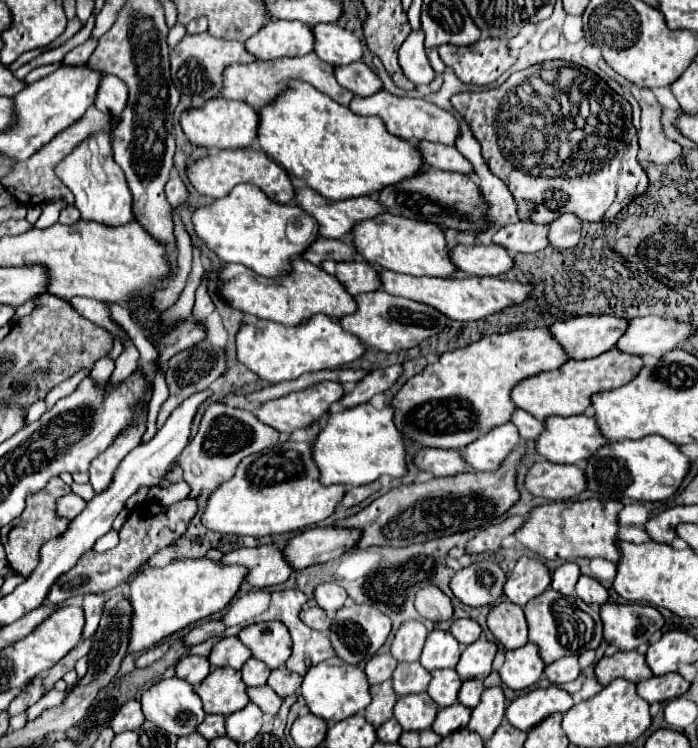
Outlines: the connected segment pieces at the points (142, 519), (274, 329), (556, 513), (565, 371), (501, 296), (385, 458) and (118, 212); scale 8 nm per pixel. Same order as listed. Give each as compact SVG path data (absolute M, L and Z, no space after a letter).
M186 498L186 500L180 500L180 502L170 504L170 506L164 506L156 500L142 502L140 506L136 506L130 512L128 520L124 522L124 526L120 530L118 546L114 546L112 550L106 550L102 554L98 554L94 550L88 550L78 560L78 564L74 568L70 568L66 574L62 574L54 582L54 586L48 594L48 600L52 604L60 606L70 598L82 598L86 594L106 594L106 592L110 592L118 584L126 582L128 576L132 576L142 564L146 564L152 554L156 554L158 550L174 544L186 532L188 524L190 524L190 520L194 518L196 512L198 512L196 498Z
M316 314L308 322L296 326L284 326L270 320L254 320L254 324L242 324L238 338L238 360L252 370L258 378L266 382L284 382L284 380L296 380L298 376L306 372L320 372L320 370L334 370L344 364L350 364L358 360L366 346L346 332L338 320L332 320L330 316Z
M566 500L550 502L532 510L526 524L514 534L520 544L540 554L546 560L576 560L576 558L606 558L620 560L618 550L618 512L624 506L616 500Z
M618 348L608 350L596 358L590 360L568 360L564 366L560 366L554 372L544 372L532 378L526 378L512 390L512 400L516 402L518 408L530 412L532 416L544 420L550 416L574 416L574 414L584 414L592 402L592 394L602 392L602 390L614 390L638 376L642 370L644 362L640 356L626 354Z
M390 270L380 272L382 278L382 290L392 294L392 296L402 296L410 298L416 302L424 302L440 310L452 320L460 322L470 322L470 320L480 320L484 316L496 314L508 306L522 304L530 298L534 286L524 284L518 280L502 280L502 278L480 278L480 276L464 276L464 278L410 278L404 274L396 274Z
M360 404L342 412L332 412L328 416L324 432L314 440L314 462L320 466L320 482L324 486L330 484L346 484L346 486L364 486L380 476L392 476L392 478L402 478L408 474L408 458L406 458L406 448L402 442L402 432L394 424L394 410L386 406L384 410L376 410L372 404Z
M96 134L86 138L64 162L56 166L56 176L70 188L76 196L76 208L80 210L80 218L86 222L98 222L104 226L124 226L136 220L132 212L132 194L126 184L124 172L112 158L112 146L108 134Z

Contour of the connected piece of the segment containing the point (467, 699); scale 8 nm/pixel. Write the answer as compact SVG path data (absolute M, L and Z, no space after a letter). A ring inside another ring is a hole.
M468 680L460 688L458 702L464 704L466 708L474 708L474 706L478 706L482 692L484 692L484 684L480 680Z

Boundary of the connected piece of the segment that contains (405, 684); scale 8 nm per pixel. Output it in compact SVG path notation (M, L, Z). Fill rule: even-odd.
M400 662L392 676L394 692L398 696L412 692L426 692L430 684L430 672L420 662Z

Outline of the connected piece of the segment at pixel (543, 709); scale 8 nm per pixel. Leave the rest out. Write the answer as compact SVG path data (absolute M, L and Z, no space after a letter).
M550 686L550 688L538 688L532 690L528 694L520 694L518 698L514 698L508 706L506 706L506 720L522 730L528 732L532 726L540 724L544 718L548 718L554 712L568 712L574 706L572 696L558 688L558 686Z

